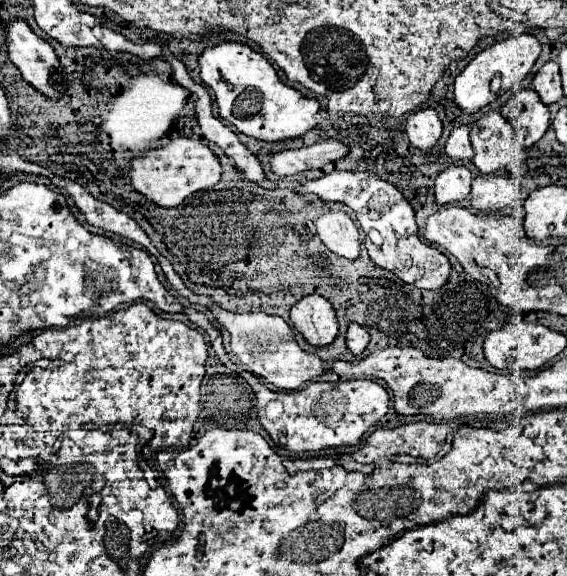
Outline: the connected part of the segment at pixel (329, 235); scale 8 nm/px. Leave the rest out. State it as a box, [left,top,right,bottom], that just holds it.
[315,211,361,261]

